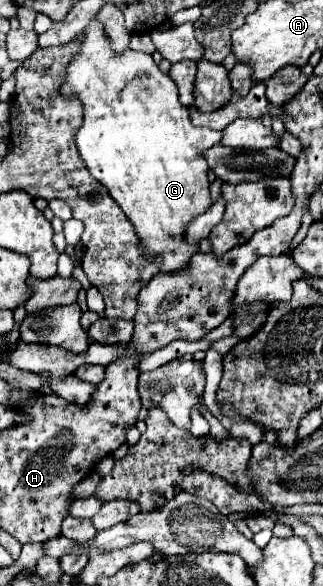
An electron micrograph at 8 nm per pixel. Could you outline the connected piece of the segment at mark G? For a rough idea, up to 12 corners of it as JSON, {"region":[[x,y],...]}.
{"region":[[98,19],[60,95],[90,175],[160,271],[198,251],[210,207],[194,127],[152,55],[114,53]]}

